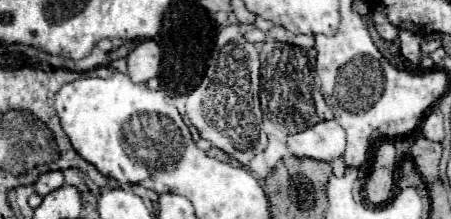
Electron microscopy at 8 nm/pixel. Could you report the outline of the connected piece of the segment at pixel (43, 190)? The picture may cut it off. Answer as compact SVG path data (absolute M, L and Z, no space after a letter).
M54 170L54 172L40 174L38 180L36 180L36 184L34 184L34 188L36 188L36 192L38 192L40 196L46 196L48 192L60 188L62 184L64 184L64 174L62 174L62 170Z

